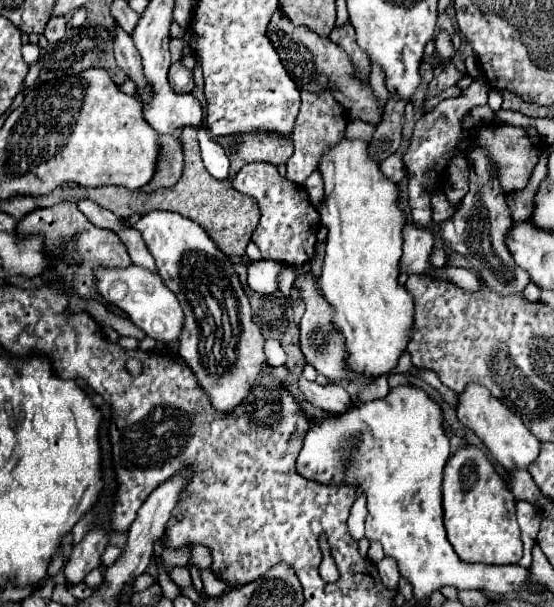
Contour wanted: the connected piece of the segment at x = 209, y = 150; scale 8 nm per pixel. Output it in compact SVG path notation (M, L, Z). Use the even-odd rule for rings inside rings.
M207 131L199 133L199 147L201 147L201 155L203 155L203 163L207 171L215 179L227 179L229 177L229 159L223 147L211 135L207 135Z

